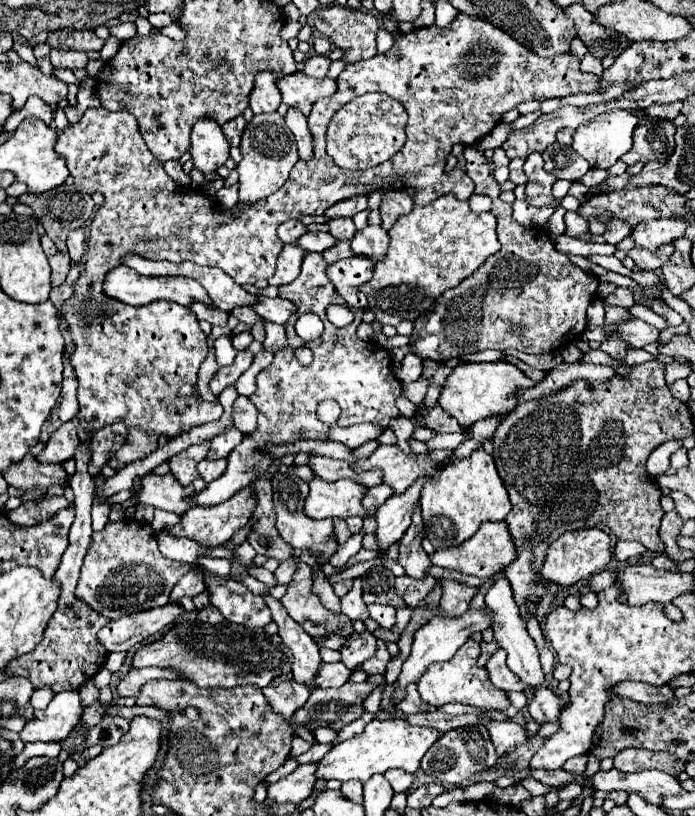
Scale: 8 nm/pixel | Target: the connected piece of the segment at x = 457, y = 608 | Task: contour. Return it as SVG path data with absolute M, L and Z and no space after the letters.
M443 579L441 589L443 589L443 599L441 599L441 613L439 615L449 615L449 617L463 615L469 609L473 595L479 591L477 587L461 585L453 579Z

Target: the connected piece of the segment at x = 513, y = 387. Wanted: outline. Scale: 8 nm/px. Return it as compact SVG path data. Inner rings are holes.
M507 361L497 363L465 363L453 369L453 375L447 377L439 405L453 415L463 429L469 429L473 423L487 417L505 417L509 411L517 407L517 391L533 387L535 381L529 379L521 369Z

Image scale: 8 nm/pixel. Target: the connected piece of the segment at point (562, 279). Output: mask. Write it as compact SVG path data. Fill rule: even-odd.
M465 147L463 151L465 159L467 159L467 175L473 179L475 183L475 193L477 195L489 195L493 199L493 207L491 213L497 217L497 235L499 235L499 243L501 243L501 251L487 257L487 261L475 271L471 273L471 277L463 279L457 287L445 291L433 305L431 309L421 315L415 321L413 327L413 335L411 339L411 351L415 351L417 355L421 355L423 359L453 359L465 353L475 353L475 351L483 351L483 349L517 349L523 353L531 353L531 355L541 355L547 353L551 349L559 349L567 343L577 341L587 327L587 317L585 311L589 307L589 303L593 301L599 281L593 279L591 275L587 275L581 267L573 265L569 261L567 255L557 253L553 247L553 241L549 239L547 231L543 227L523 227L513 219L513 207L505 201L499 199L499 183L493 177L493 167L491 163L483 157L483 153L477 151L477 147ZM515 325L523 325L525 333L521 337L515 337L511 333L511 327Z

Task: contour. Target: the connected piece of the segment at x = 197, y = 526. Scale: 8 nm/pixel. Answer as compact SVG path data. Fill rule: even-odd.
M247 485L243 491L239 489L239 493L235 493L235 497L219 503L219 505L213 505L213 507L191 507L183 517L181 517L181 523L177 523L175 527L171 527L169 531L175 535L175 537L189 537L193 541L197 541L199 545L203 547L213 547L213 545L223 545L225 541L231 539L231 535L247 525L247 521L251 519L253 511L255 511L255 505L257 505L257 493L253 489L253 485Z

